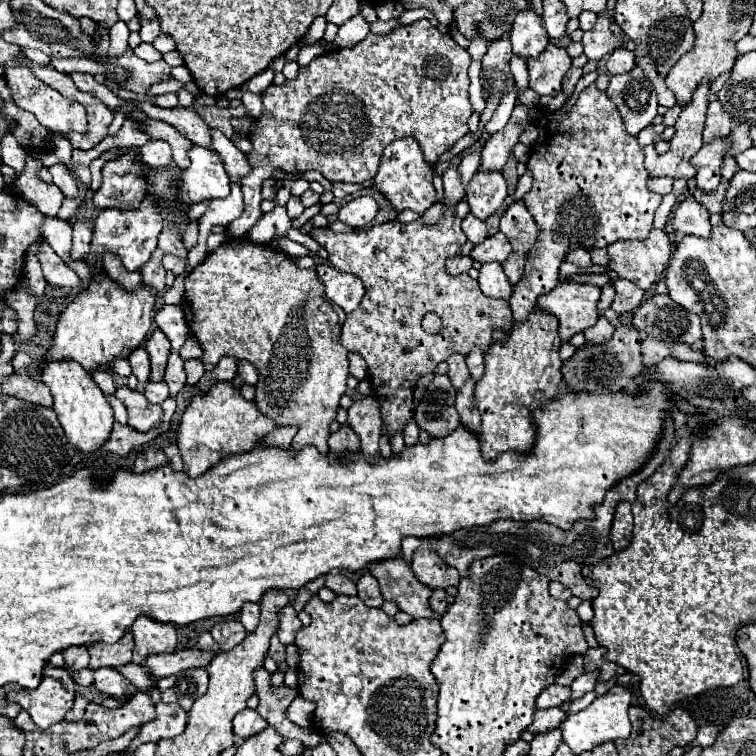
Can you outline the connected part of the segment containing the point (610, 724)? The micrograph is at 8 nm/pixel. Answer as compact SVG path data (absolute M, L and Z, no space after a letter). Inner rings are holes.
M614 685L606 695L596 697L584 711L566 715L566 719L560 723L562 739L572 749L574 755L580 755L606 741L626 739L630 735L630 719L628 719L628 707L630 707L630 691L622 685Z

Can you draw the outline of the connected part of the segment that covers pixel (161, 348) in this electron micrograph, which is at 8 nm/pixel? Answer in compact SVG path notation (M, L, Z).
M154 329L154 333L146 341L146 351L148 351L150 363L152 363L150 381L162 381L164 379L166 361L170 357L170 343L166 341L166 337L164 337L164 333L160 329Z

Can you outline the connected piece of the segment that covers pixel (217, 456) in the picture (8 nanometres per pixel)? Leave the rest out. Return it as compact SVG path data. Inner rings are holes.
M230 381L212 385L208 393L192 399L180 421L178 449L186 465L186 473L190 477L200 477L224 457L252 451L274 427L274 421L260 415L256 405L246 401Z

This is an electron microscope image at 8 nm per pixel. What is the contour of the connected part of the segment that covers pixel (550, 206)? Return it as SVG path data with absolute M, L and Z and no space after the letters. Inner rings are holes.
M592 83L582 91L566 119L556 121L552 113L540 113L540 137L532 145L526 167L534 175L532 189L524 195L528 211L538 223L538 241L526 257L522 279L514 285L510 299L514 321L526 321L536 299L558 283L558 267L564 255L584 245L606 247L618 239L646 239L654 211L662 195L646 187L644 151L634 135L628 135L616 105Z

